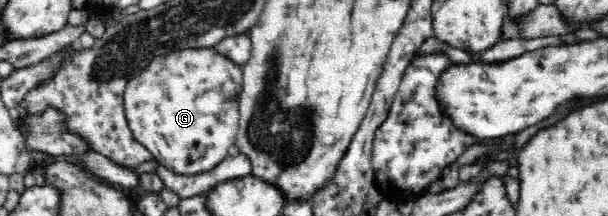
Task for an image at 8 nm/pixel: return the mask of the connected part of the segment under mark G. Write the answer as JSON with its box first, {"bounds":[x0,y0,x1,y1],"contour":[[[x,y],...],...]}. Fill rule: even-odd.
{"bounds":[124,48,242,174],"contour":[[[188,48],[156,57],[125,88],[124,110],[128,126],[136,141],[152,152],[159,165],[178,174],[206,172],[234,152],[240,120],[237,98],[242,81],[241,67],[211,48]]]}

